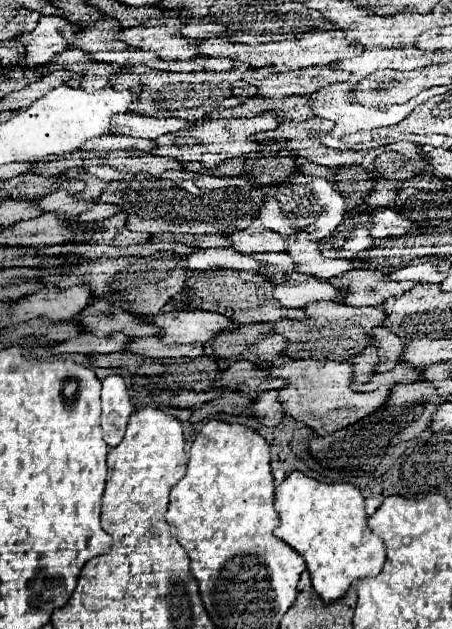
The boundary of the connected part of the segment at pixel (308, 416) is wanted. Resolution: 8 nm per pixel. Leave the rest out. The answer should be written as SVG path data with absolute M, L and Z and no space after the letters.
M288 359L288 361L276 361L270 367L272 377L284 377L288 379L288 385L280 391L280 401L284 403L284 413L294 417L296 421L306 423L314 431L326 431L334 433L338 429L344 429L366 415L376 413L384 407L386 399L390 397L390 387L380 387L370 393L358 393L352 391L352 363L340 363L330 359Z

